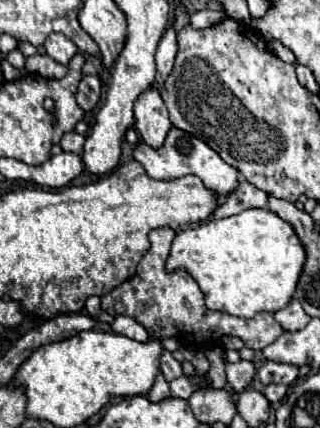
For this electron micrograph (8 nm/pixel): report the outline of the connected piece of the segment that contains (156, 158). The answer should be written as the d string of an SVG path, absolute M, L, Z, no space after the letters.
M175 126L169 130L165 144L157 150L147 146L145 142L139 142L137 148L133 150L133 158L145 168L147 176L155 180L173 180L173 178L193 174L193 176L199 176L205 188L213 190L215 194L231 194L239 186L239 170L233 170L233 166L223 162L223 158L215 150L211 150L203 140L195 138L193 134L185 134Z

